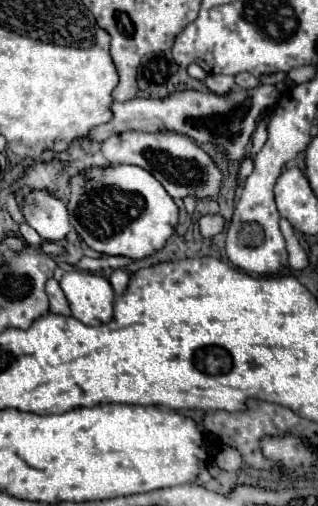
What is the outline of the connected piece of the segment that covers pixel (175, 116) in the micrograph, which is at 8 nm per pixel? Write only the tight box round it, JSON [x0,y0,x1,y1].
[86,84,280,160]

